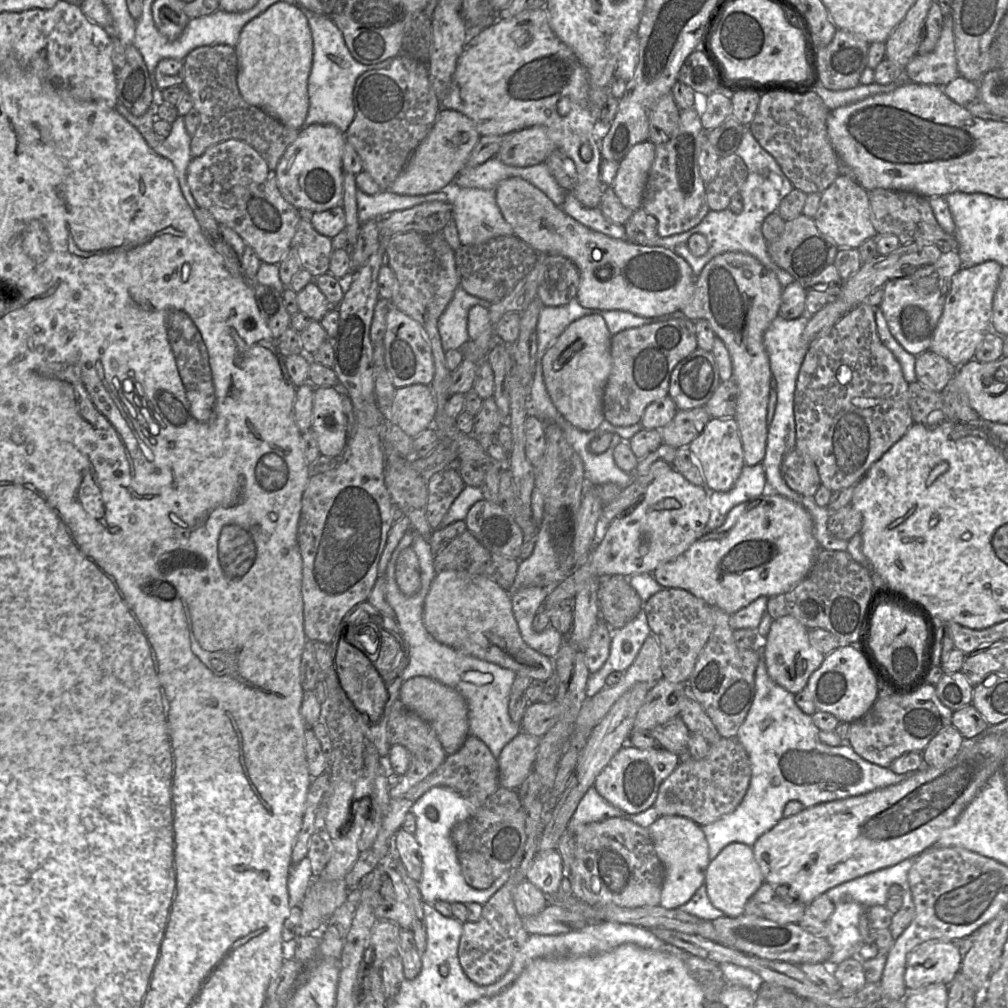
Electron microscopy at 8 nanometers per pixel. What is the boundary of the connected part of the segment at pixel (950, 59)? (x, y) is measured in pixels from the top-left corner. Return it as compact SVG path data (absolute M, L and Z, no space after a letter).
M944 16L939 40L933 51L916 54L906 65L903 77L917 84L944 87L959 76L952 16Z

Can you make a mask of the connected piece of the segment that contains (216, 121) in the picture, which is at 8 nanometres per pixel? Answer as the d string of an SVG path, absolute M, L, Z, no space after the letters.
M225 44L193 49L183 60L183 86L190 94L200 122L191 137L191 156L201 156L205 150L228 139L238 139L251 145L275 171L287 147L300 130L288 128L264 110L250 105L241 96L237 86L238 60L234 47Z

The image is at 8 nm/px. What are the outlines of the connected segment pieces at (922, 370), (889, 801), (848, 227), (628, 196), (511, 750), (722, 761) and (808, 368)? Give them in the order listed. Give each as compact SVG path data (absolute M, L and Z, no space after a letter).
M929 350L916 356L917 382L936 392L941 392L945 388L956 374L957 369L958 367L947 359Z
M991 727L981 736L973 740L965 740L965 745L959 753L947 764L941 767L923 767L911 774L905 781L891 785L885 788L877 789L872 792L836 800L832 802L822 803L814 807L805 808L798 814L781 819L772 829L760 836L752 846L753 854L756 862L759 865L763 880L770 884L774 889L779 886L786 886L789 890L789 895L793 897L794 902L798 902L808 906L815 898L829 889L838 886L844 882L864 876L868 873L877 870L894 866L905 859L916 857L922 854L927 849L933 847L942 833L952 827L968 804L978 795L982 788L986 785L989 778L1000 768L1005 760L1005 736L996 734L991 731Z
M839 175L835 181L821 193L819 208L814 216L817 229L831 238L840 249L857 249L868 239L875 239L877 232L872 224L868 192L854 179Z
M647 140L634 145L619 162L611 185L622 205L635 212L642 207L645 183L655 158L655 145Z
M520 731L498 757L499 786L517 790L533 769L539 739Z
M721 738L719 742L716 744L710 745L709 753L707 756L701 760L694 760L692 758L689 758L685 761L681 761L677 768L671 773L671 775L666 778L660 785L657 798L655 800L655 803L653 807L658 812L659 816L681 816L687 819L692 820L694 823L696 823L699 826L710 824L719 818L721 818L724 815L727 815L734 811L739 804L742 802L751 781L752 776L752 769L751 769L751 763L749 756L745 750L745 748L742 746L742 744L739 742L739 740L735 738Z
M866 302L852 308L826 334L815 340L809 346L808 352L800 368L795 390L795 447L813 460L823 486L834 492L856 485L864 477L870 467L907 432L908 428L914 423L909 407L908 386L909 383L903 376L899 362L893 353L880 341L875 322L875 308L868 305Z

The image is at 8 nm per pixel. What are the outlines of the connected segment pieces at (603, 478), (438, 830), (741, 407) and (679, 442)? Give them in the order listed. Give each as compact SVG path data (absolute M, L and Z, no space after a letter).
M569 421L567 423L576 432L586 435L585 437L574 437L576 442L571 444L582 458L586 483L588 485L613 483L622 488L626 487L634 477L634 471L622 471L616 465L613 457L616 446L625 440L618 434L613 434L608 449L601 454L594 454L590 451L589 445L600 426L592 431L583 431L573 426Z
M437 786L424 793L410 810L416 818L416 831L414 836L419 845L422 858L422 877L418 887L423 901L433 904L443 900L450 904L459 902L464 904L479 903L484 906L490 898L507 882L510 870L502 875L485 890L470 887L461 872L458 850L451 838L453 826L461 821L470 820L471 812L467 802L454 790Z
M726 252L714 257L704 266L701 274L696 278L692 298L681 310L685 317L692 321L707 320L711 324L716 337L720 338L728 349L732 360L733 380L738 386L734 419L737 422L742 440L746 466L762 463L766 454L768 439L767 411L772 373L763 339L766 330L779 315L783 289L784 287L776 274L755 257L741 252Z
M705 407L678 410L674 419L660 430L663 443L676 449L688 446L703 431L710 419Z

